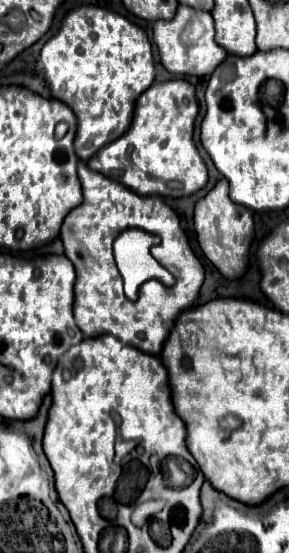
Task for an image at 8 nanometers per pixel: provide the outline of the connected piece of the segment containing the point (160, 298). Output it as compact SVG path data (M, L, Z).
M84 161L78 163L78 177L82 183L84 201L66 215L60 229L64 255L76 267L74 305L72 305L76 325L84 335L110 333L122 343L128 343L148 355L158 355L178 313L194 305L200 285L204 281L204 269L200 261L194 259L194 253L188 249L186 261L190 269L186 275L180 275L176 279L174 287L166 287L156 279L150 279L142 285L138 299L130 303L130 299L126 299L122 291L122 277L112 259L114 239L130 227L144 229L146 233L154 233L160 239L164 239L166 233L162 231L160 225L166 225L168 221L176 221L168 225L178 225L180 219L176 211L172 207L166 207L166 203L158 195L136 195L126 185L116 183L114 179L98 171L92 171Z

